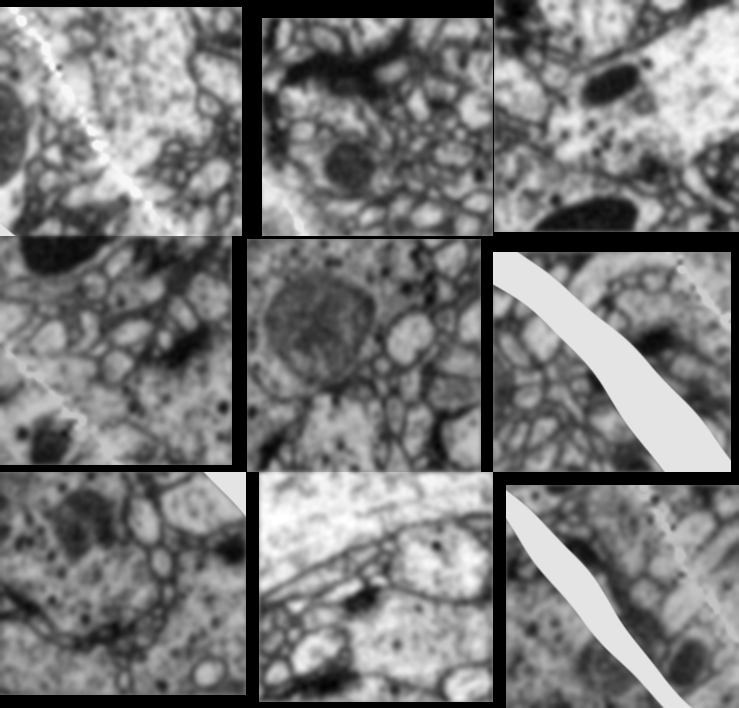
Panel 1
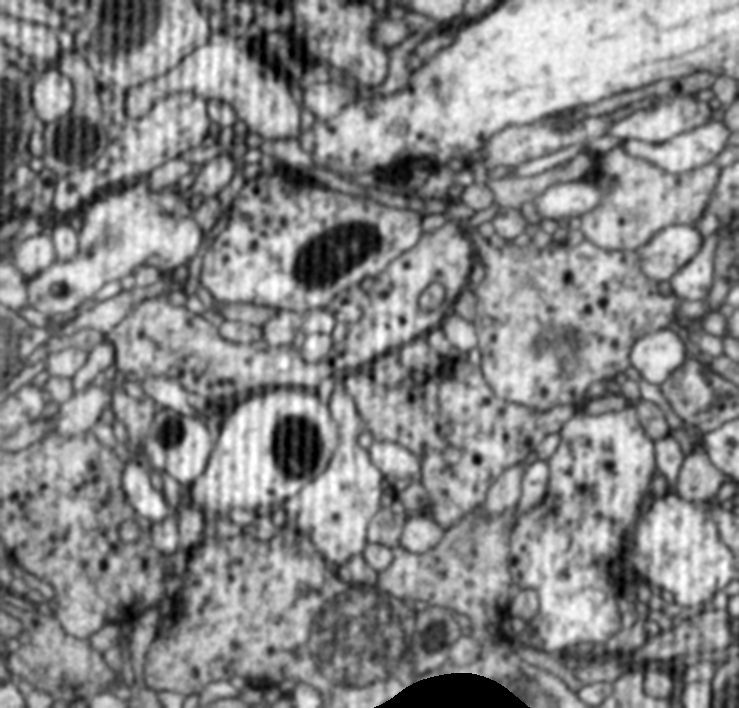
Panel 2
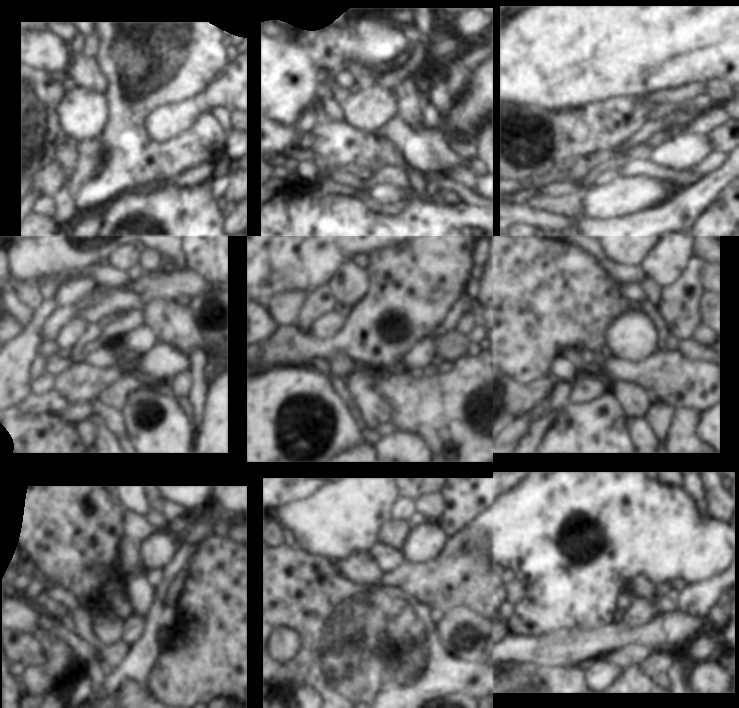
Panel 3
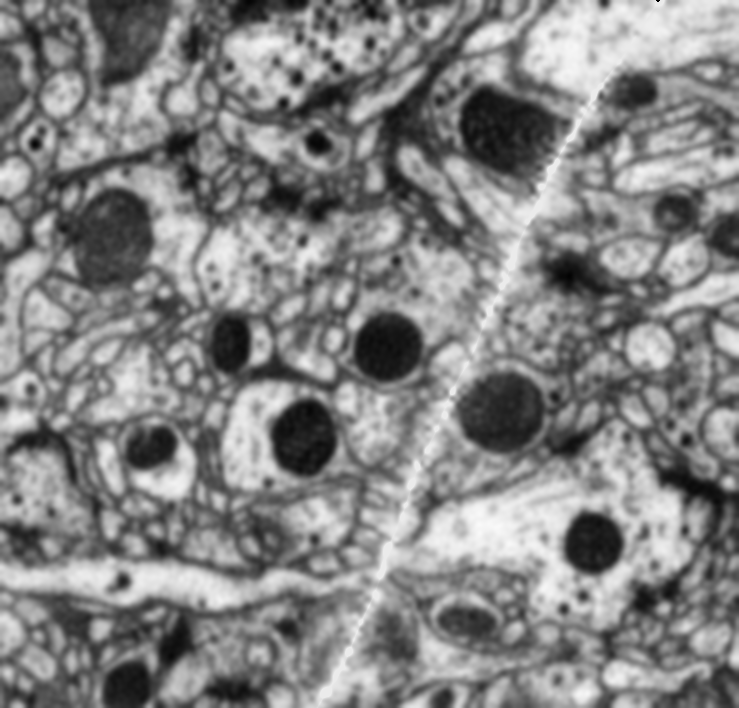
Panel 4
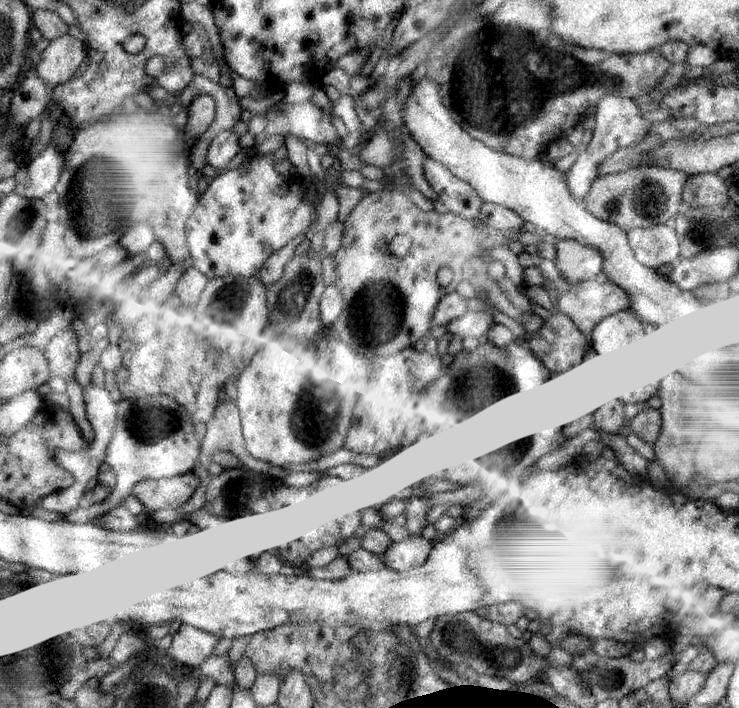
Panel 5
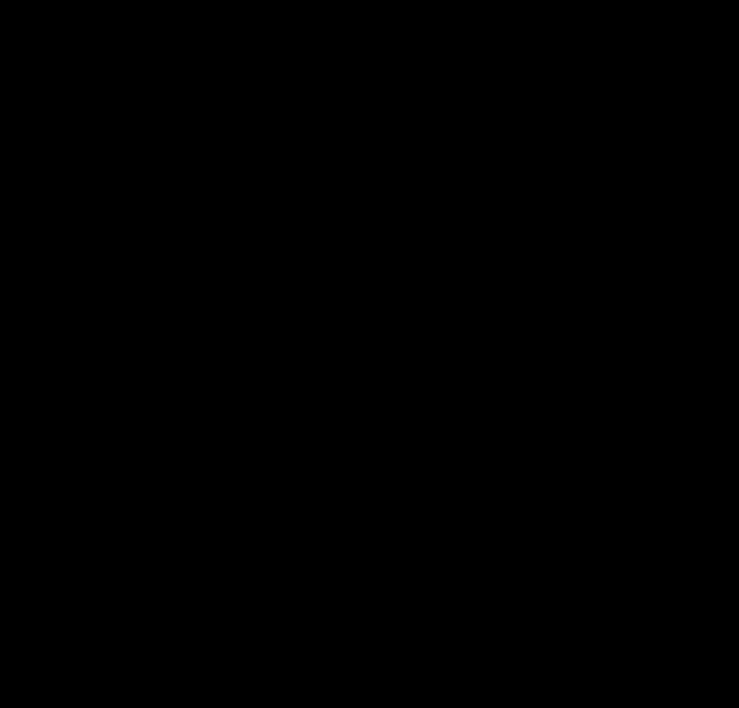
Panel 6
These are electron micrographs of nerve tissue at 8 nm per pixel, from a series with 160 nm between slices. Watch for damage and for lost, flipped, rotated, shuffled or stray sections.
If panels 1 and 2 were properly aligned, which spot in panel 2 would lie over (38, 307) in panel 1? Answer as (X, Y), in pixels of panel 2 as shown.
(292, 331)

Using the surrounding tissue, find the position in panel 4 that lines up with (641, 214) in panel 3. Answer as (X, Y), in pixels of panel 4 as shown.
(639, 198)

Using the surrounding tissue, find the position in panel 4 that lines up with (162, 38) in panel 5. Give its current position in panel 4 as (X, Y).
(173, 66)

